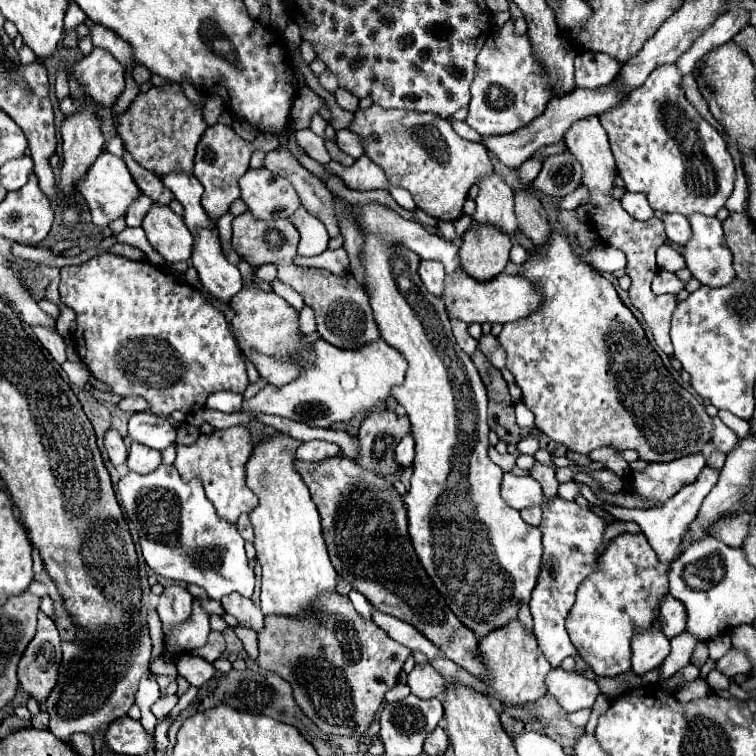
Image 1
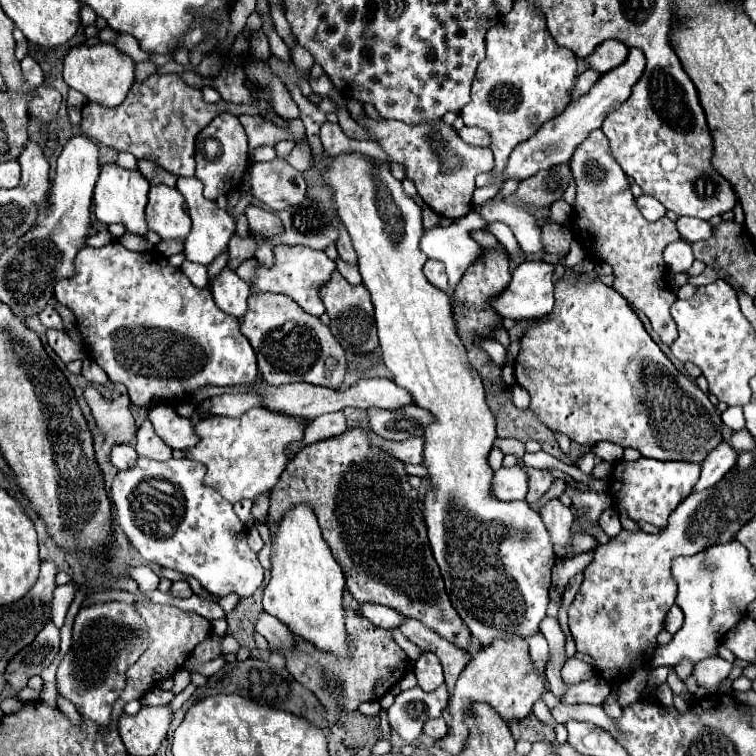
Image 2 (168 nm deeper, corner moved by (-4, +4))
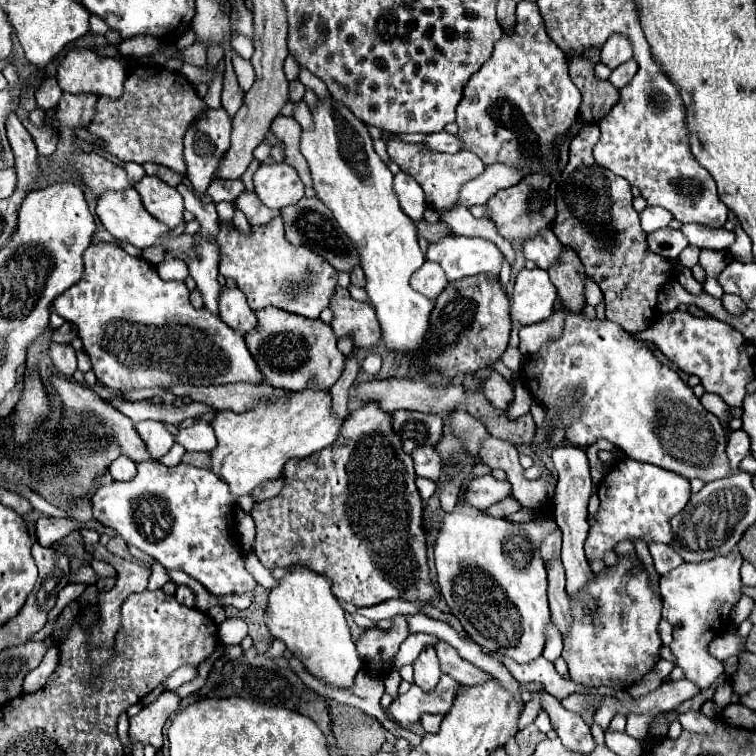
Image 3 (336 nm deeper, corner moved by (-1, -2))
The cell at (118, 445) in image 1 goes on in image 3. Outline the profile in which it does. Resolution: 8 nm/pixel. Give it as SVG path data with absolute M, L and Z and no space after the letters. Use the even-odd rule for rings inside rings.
M118 457L110 465L110 475L114 477L114 481L130 481L136 475L136 463L128 457Z

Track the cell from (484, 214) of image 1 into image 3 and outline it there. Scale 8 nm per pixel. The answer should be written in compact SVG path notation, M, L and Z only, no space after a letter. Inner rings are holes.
M546 227L534 239L528 239L524 243L524 257L532 259L540 269L548 269L556 261L560 249L562 245L558 243L558 237L550 227Z

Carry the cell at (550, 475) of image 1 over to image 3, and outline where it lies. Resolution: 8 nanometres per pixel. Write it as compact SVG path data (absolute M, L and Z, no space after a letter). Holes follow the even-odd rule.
M560 559L548 563L548 601L554 625L566 633L566 627L570 623L570 603L564 591L564 567Z

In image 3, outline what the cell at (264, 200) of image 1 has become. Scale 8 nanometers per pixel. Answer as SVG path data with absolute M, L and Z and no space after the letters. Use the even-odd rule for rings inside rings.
M262 163L254 173L254 191L270 209L296 205L304 197L304 185L288 163Z

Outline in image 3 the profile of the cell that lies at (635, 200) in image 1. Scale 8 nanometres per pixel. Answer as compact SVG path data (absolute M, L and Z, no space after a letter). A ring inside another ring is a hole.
M646 207L642 213L640 213L640 223L642 223L642 229L646 233L652 233L652 231L658 231L658 229L664 229L670 225L674 217L662 209L662 207Z

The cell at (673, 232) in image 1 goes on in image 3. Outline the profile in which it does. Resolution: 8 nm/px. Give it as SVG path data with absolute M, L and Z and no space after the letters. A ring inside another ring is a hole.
M696 223L682 225L680 229L684 237L688 239L690 245L696 245L700 249L728 249L734 243L734 233L726 229L712 229L712 227L702 227Z

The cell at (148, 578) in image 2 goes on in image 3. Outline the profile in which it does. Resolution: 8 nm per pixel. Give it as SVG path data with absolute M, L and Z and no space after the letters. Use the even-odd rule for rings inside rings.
M94 559L91 562L91 566L98 575L98 578L115 577L117 575L116 570L110 564L104 561Z

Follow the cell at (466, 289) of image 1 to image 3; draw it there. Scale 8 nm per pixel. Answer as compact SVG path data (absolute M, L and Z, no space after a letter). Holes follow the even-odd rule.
M522 269L514 281L510 317L520 325L534 325L552 315L556 303L556 287L544 269Z

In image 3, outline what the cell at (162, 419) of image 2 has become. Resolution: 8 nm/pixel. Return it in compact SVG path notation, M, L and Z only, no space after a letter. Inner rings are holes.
M186 419L178 425L178 435L174 437L186 451L210 451L216 447L216 435L210 423L202 419Z

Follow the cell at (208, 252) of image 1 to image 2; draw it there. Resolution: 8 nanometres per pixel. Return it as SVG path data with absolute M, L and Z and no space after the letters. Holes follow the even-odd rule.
M223 269L211 283L211 293L215 303L229 315L241 319L247 311L247 297L251 287L237 277L235 271Z

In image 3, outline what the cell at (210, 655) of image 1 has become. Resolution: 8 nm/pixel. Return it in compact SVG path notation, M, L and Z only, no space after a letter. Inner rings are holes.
M182 665L180 669L176 669L162 685L166 687L166 689L176 689L176 687L180 687L180 685L184 685L184 683L188 683L188 681L192 681L194 677L198 675L198 669L194 667L194 665Z

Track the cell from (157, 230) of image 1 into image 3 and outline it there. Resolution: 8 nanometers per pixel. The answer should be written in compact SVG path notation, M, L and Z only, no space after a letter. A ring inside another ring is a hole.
M144 177L138 185L136 185L142 203L146 207L146 211L150 215L154 215L154 219L158 219L160 223L164 223L168 229L176 229L178 225L184 223L182 219L182 211L184 211L184 203L180 193L162 183L158 177Z

